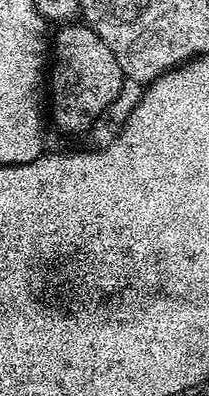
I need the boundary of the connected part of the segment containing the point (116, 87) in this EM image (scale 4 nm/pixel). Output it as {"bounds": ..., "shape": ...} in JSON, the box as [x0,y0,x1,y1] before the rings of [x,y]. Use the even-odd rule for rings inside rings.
{"bounds":[48,24,124,134],"shape":[[[62,24],[57,27],[58,35],[52,38],[52,65],[48,70],[48,102],[54,105],[54,122],[66,134],[82,134],[101,114],[109,111],[113,101],[122,90],[124,75],[112,48],[96,36],[91,26],[85,24]]]}

